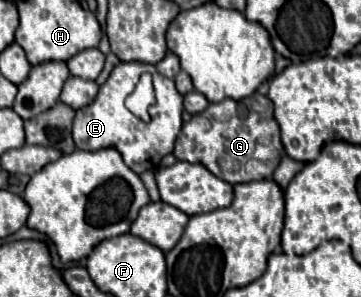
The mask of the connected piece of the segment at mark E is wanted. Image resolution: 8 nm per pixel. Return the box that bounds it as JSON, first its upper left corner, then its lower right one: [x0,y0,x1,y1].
[73,61,183,173]

